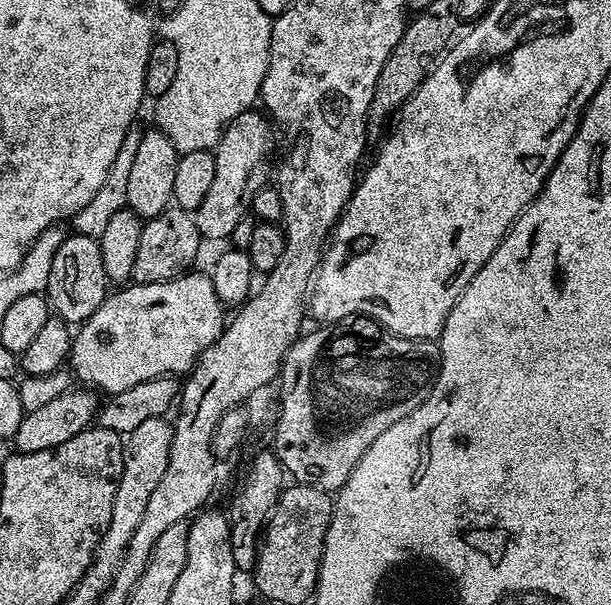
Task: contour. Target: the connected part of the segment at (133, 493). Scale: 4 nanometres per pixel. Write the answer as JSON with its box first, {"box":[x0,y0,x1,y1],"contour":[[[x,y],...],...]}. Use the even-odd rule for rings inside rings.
{"box":[96,417,173,563],"contour":[[[165,417],[151,418],[140,423],[124,438],[125,454],[123,455],[123,475],[119,479],[119,487],[115,491],[115,507],[111,507],[112,528],[101,537],[97,546],[96,560],[116,563],[125,553],[126,538],[124,532],[116,529],[135,527],[139,519],[143,519],[143,511],[159,487],[159,479],[163,479],[163,471],[167,471],[167,459],[171,455],[173,427]]]}

